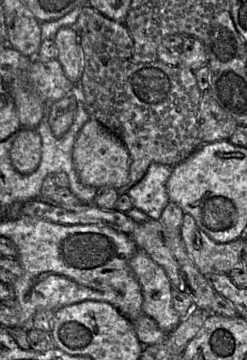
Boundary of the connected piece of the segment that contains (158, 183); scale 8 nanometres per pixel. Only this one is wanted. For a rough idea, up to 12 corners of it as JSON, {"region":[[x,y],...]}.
{"region":[[151,163],[126,192],[133,207],[160,219],[170,202],[172,166]]}

